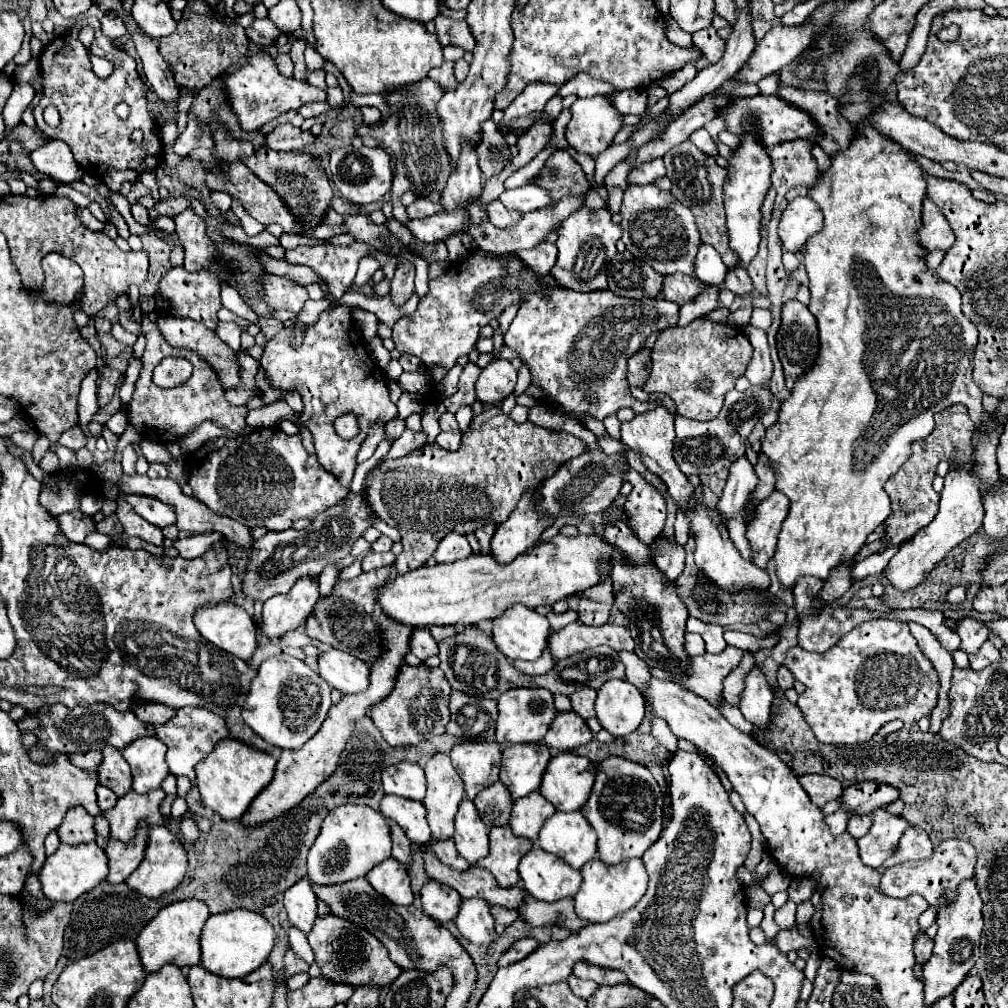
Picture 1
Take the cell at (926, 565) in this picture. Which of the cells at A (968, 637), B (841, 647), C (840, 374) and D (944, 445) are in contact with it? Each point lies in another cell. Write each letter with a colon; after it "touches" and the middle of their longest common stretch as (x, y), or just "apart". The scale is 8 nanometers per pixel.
A: apart
B: apart
C: touches (977, 478)
D: touches (929, 522)

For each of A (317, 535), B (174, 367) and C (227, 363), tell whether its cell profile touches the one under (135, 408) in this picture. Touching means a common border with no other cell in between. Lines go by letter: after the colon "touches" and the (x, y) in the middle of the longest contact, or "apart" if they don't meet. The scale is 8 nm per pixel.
A: apart
B: touches (173, 386)
C: touches (192, 350)

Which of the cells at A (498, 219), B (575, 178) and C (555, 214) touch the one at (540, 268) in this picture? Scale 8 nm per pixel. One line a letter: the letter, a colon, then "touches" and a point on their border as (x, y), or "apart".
A: apart
B: apart
C: touches (529, 248)

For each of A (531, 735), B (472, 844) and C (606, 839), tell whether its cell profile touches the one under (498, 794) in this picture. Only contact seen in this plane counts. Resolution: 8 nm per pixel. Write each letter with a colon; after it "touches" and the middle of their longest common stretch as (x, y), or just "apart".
A: apart
B: touches (479, 816)
C: apart

